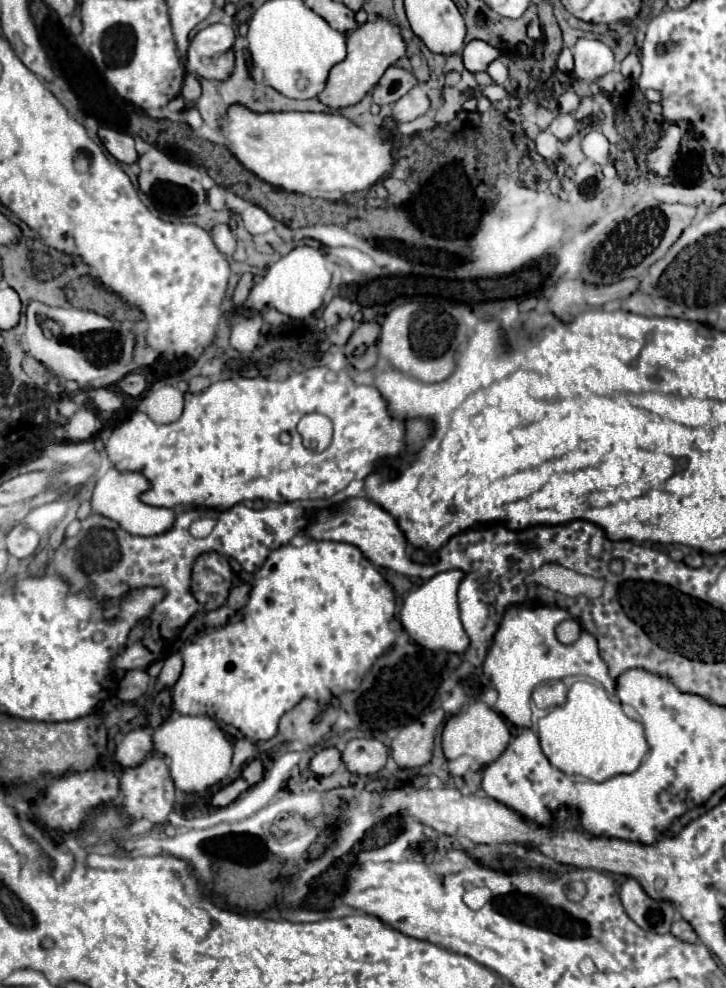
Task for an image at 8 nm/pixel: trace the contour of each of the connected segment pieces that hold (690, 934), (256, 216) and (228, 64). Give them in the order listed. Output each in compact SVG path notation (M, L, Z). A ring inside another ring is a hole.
M685 920L673 922L673 926L671 926L671 934L677 936L679 940L683 940L683 942L697 942L697 940L699 940L697 934L695 934L695 930L691 928L691 924L687 924Z
M247 206L243 212L241 212L241 218L243 218L243 224L247 228L249 234L265 234L269 230L273 230L275 226L275 220L259 206Z
M211 24L197 32L187 50L187 72L195 72L207 80L225 80L233 72L235 62L235 26Z

